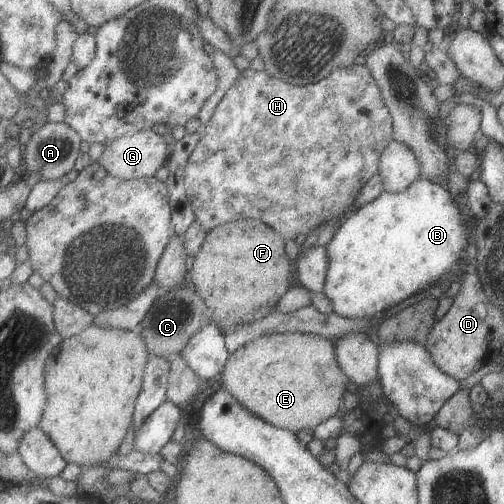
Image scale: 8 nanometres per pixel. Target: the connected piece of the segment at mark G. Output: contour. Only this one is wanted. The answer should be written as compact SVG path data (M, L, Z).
M142 130L106 145L97 162L123 180L147 178L166 166L170 153L171 147L159 132Z

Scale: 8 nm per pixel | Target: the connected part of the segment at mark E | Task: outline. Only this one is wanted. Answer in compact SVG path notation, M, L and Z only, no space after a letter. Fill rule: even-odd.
M271 333L244 344L227 361L222 372L222 386L227 388L243 406L259 414L263 420L293 432L313 430L341 410L349 376L339 364L335 343L330 338L313 333Z

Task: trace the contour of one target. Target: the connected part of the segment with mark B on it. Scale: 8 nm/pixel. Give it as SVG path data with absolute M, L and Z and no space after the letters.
M423 176L417 182L414 182L413 186L409 186L405 192L390 193L385 191L385 194L381 198L377 198L375 202L364 204L361 208L358 208L353 214L350 214L346 219L341 222L340 228L335 233L332 241L326 246L328 254L330 255L330 272L327 273L327 284L324 294L330 299L333 305L333 310L341 316L347 318L363 320L363 318L377 318L379 314L387 312L391 307L407 300L410 296L413 296L423 290L435 286L437 282L443 280L451 272L455 270L455 266L459 266L459 262L465 260L467 241L467 220L459 208L457 202L453 200L451 192L444 186L439 186L436 182L429 180Z

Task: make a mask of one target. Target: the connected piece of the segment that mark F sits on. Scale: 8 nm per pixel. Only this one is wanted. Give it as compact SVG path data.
M253 219L233 221L207 233L201 252L191 260L189 283L205 300L225 335L233 326L265 320L287 294L294 264L285 252L286 242L278 230Z

